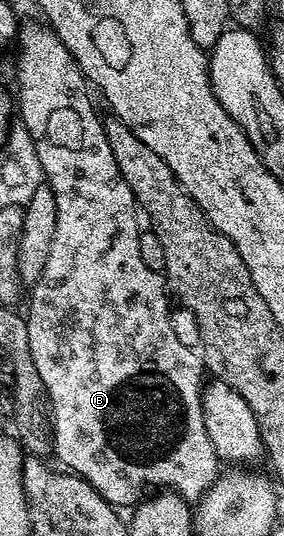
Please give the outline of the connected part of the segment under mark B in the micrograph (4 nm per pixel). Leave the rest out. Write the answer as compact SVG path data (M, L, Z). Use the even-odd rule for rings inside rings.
M46 23L40 25L24 24L17 38L19 45L19 97L17 93L17 117L27 128L33 139L33 147L37 147L37 165L43 168L42 176L45 183L53 191L57 199L57 231L53 231L53 248L49 251L49 259L45 262L45 271L41 271L41 279L36 285L30 286L31 302L25 308L27 326L29 327L29 355L33 359L33 367L37 367L37 375L41 375L43 390L47 392L47 404L51 418L51 444L54 456L59 456L58 464L66 467L78 477L84 477L109 504L116 507L134 507L144 500L145 492L150 485L159 485L164 490L181 495L188 503L198 502L204 497L207 489L215 482L221 472L219 456L213 451L213 443L209 443L209 431L205 431L203 422L203 387L205 384L205 366L202 356L195 353L179 338L177 330L171 326L171 309L167 306L169 290L165 277L160 270L149 267L145 259L141 259L139 246L140 214L137 202L129 183L121 175L117 167L117 159L113 159L113 151L109 147L109 139L103 130L101 117L95 114L95 105L87 94L89 82L83 76L77 59L65 47L59 36Z

